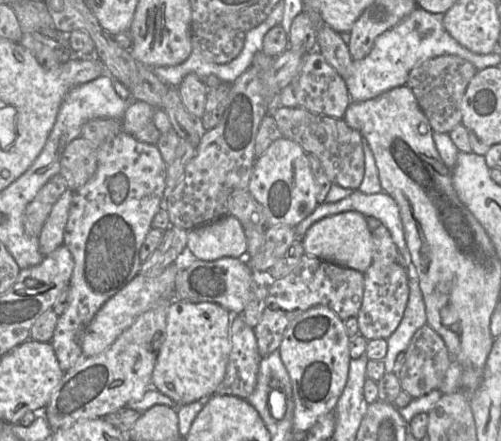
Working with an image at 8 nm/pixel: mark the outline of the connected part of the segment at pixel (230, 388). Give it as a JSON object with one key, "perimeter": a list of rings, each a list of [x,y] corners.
{"perimeter":[[[237,315],[230,323],[231,350],[223,380],[215,395],[234,395],[246,399],[254,391],[262,357],[258,352],[254,328]]]}

